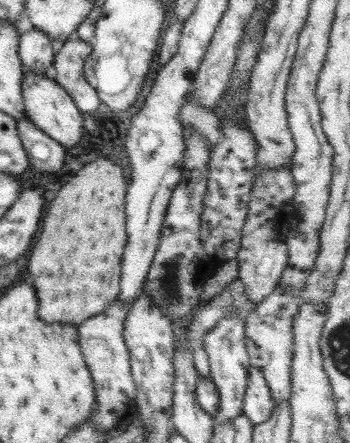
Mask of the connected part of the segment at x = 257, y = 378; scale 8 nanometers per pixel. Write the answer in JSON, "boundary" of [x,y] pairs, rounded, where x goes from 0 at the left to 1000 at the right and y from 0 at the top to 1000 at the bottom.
{"boundary":[[[717,824],[709,833],[709,865],[694,901],[694,935],[723,957],[746,957],[769,946],[783,921],[786,910],[754,849]]]}

